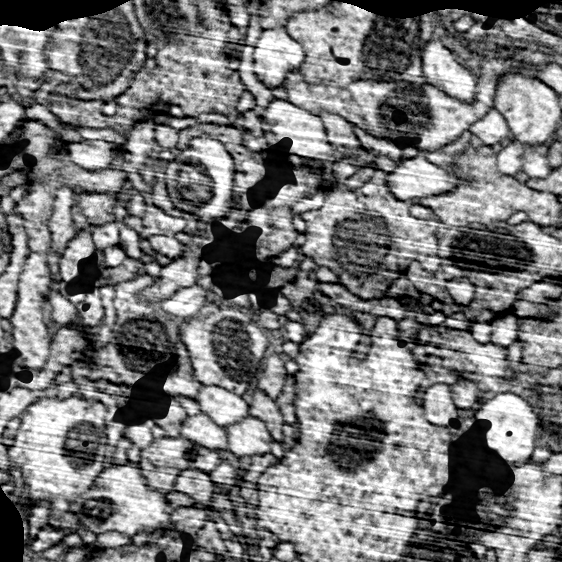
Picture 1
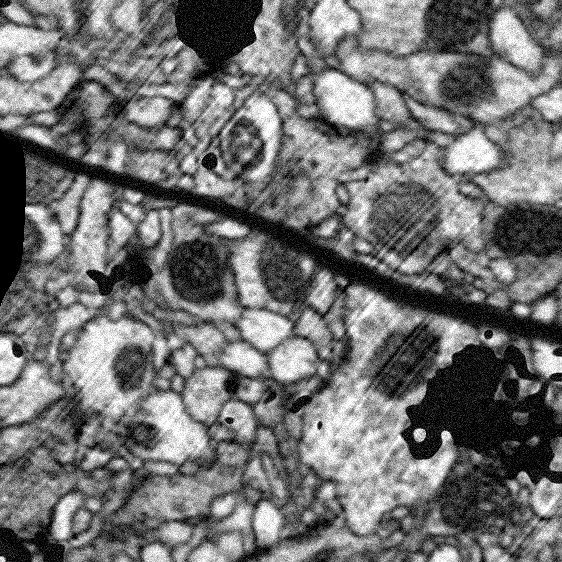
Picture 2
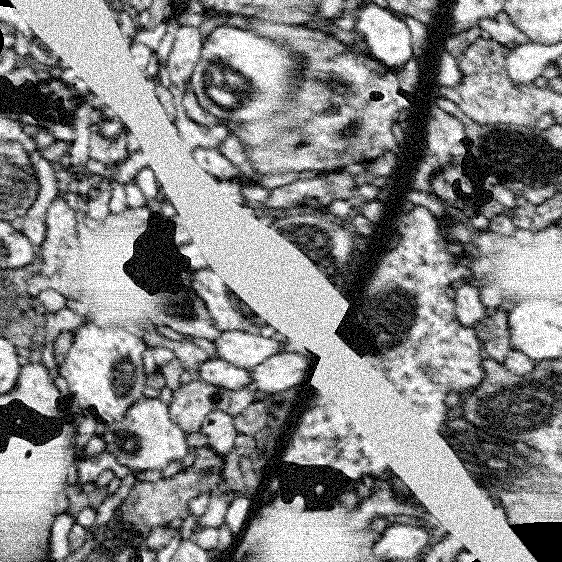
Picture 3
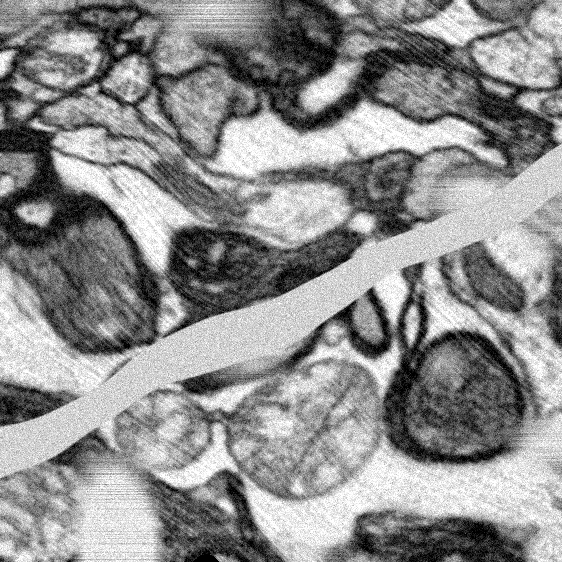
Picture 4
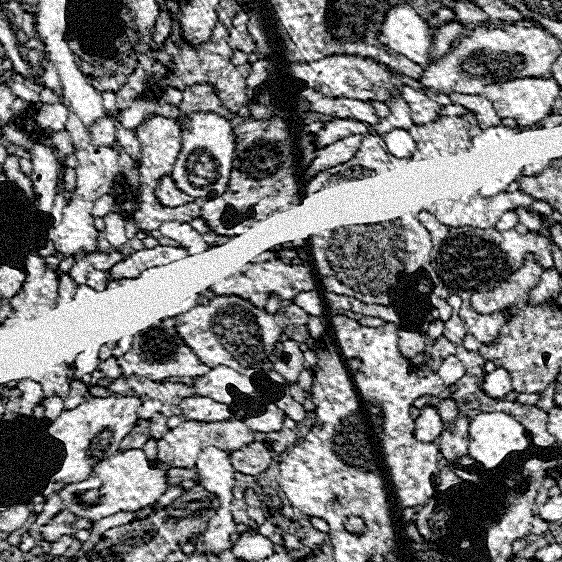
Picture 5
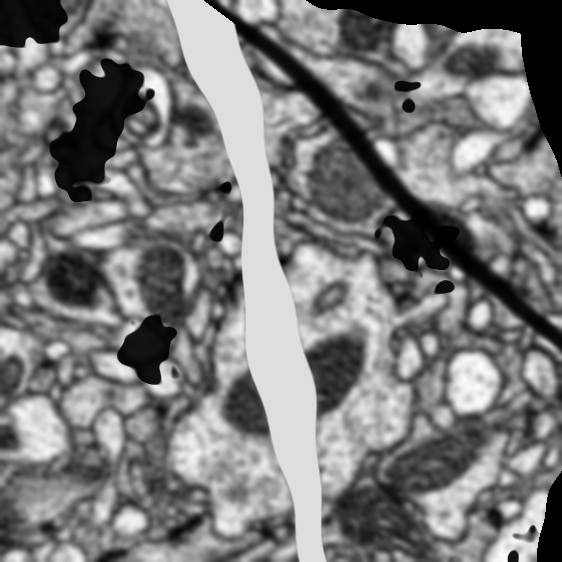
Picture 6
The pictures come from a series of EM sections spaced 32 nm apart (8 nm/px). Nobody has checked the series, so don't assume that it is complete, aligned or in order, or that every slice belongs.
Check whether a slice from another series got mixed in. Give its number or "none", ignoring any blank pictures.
4

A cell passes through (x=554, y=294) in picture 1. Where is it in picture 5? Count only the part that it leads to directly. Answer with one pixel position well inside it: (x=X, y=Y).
(x=551, y=287)

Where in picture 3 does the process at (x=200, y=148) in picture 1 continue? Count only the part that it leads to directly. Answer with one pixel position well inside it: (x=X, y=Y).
(x=228, y=43)

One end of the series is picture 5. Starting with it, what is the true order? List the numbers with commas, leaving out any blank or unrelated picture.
5, 6, 3, 2, 1

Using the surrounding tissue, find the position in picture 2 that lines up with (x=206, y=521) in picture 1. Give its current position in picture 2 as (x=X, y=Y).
(x=250, y=457)

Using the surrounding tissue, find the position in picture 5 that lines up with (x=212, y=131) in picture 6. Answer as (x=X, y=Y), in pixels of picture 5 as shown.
(x=279, y=167)

